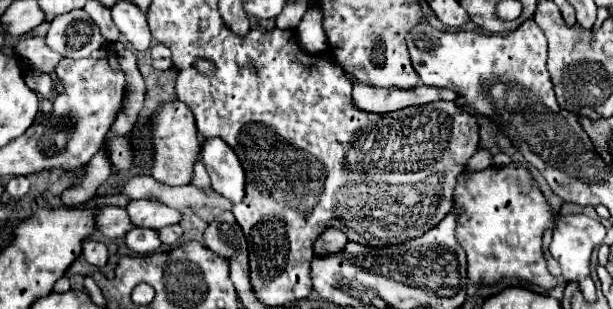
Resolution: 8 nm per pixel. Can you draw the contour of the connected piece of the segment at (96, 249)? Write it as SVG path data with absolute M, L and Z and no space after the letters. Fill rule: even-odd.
M92 239L84 241L82 255L84 255L84 259L88 263L92 263L96 267L104 267L106 261L108 261L108 249L106 249L106 245L100 243L100 241L92 241Z

